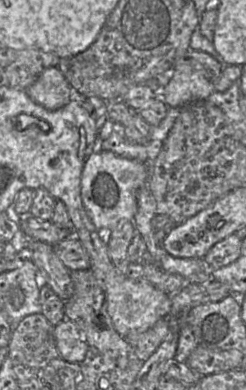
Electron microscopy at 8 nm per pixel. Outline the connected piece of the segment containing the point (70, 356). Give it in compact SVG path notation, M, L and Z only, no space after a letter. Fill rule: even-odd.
M64 318L55 325L54 337L63 359L72 363L81 363L85 359L88 343L73 321Z

